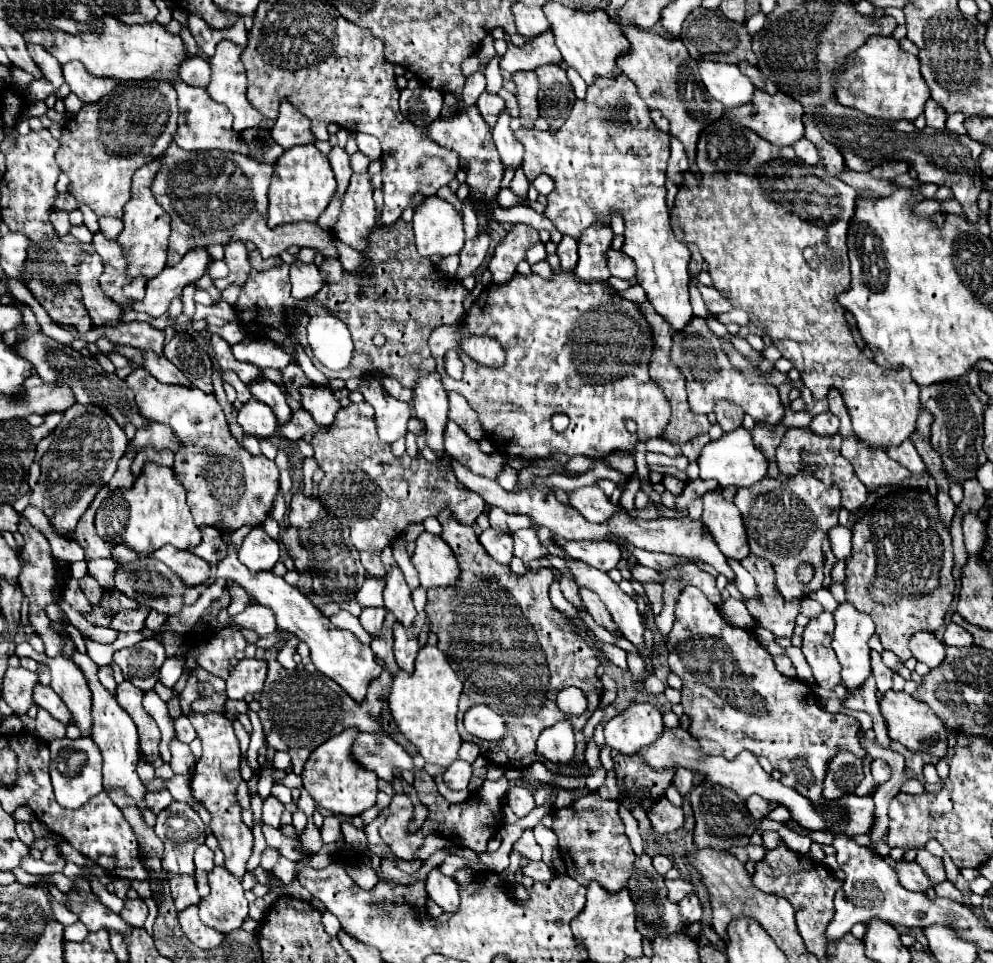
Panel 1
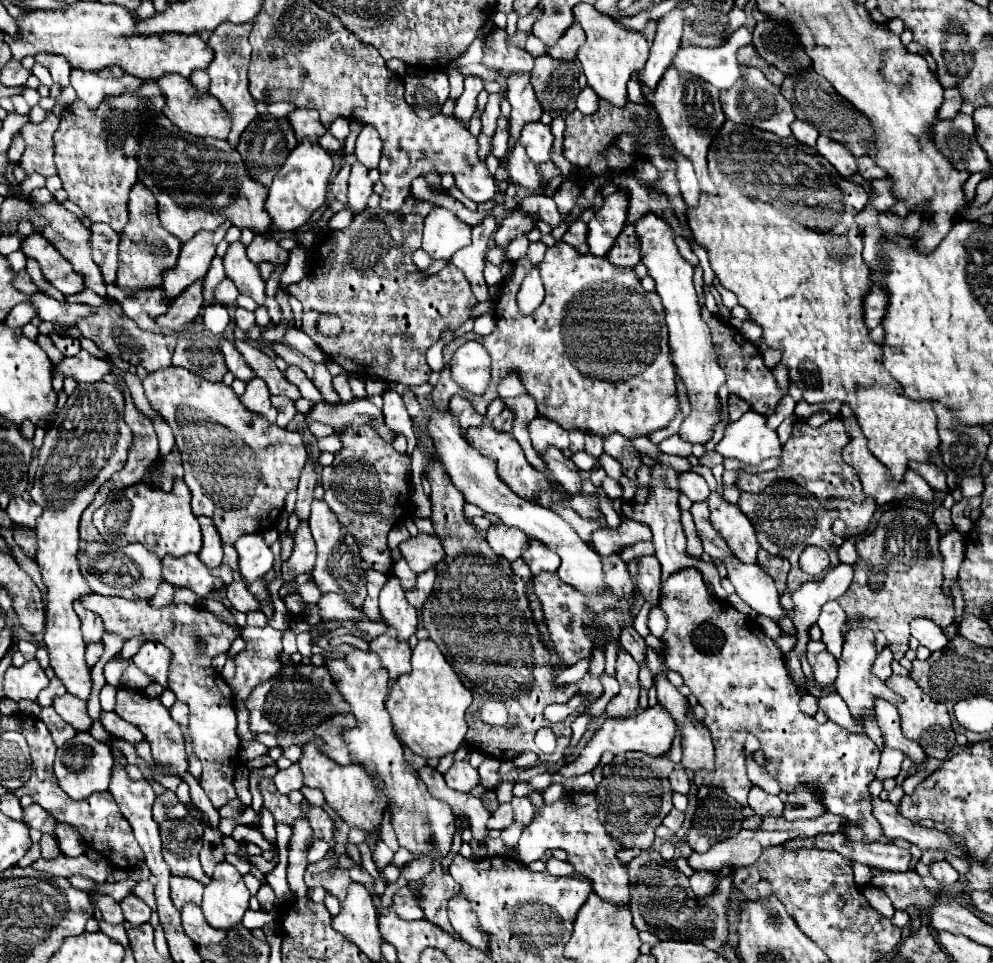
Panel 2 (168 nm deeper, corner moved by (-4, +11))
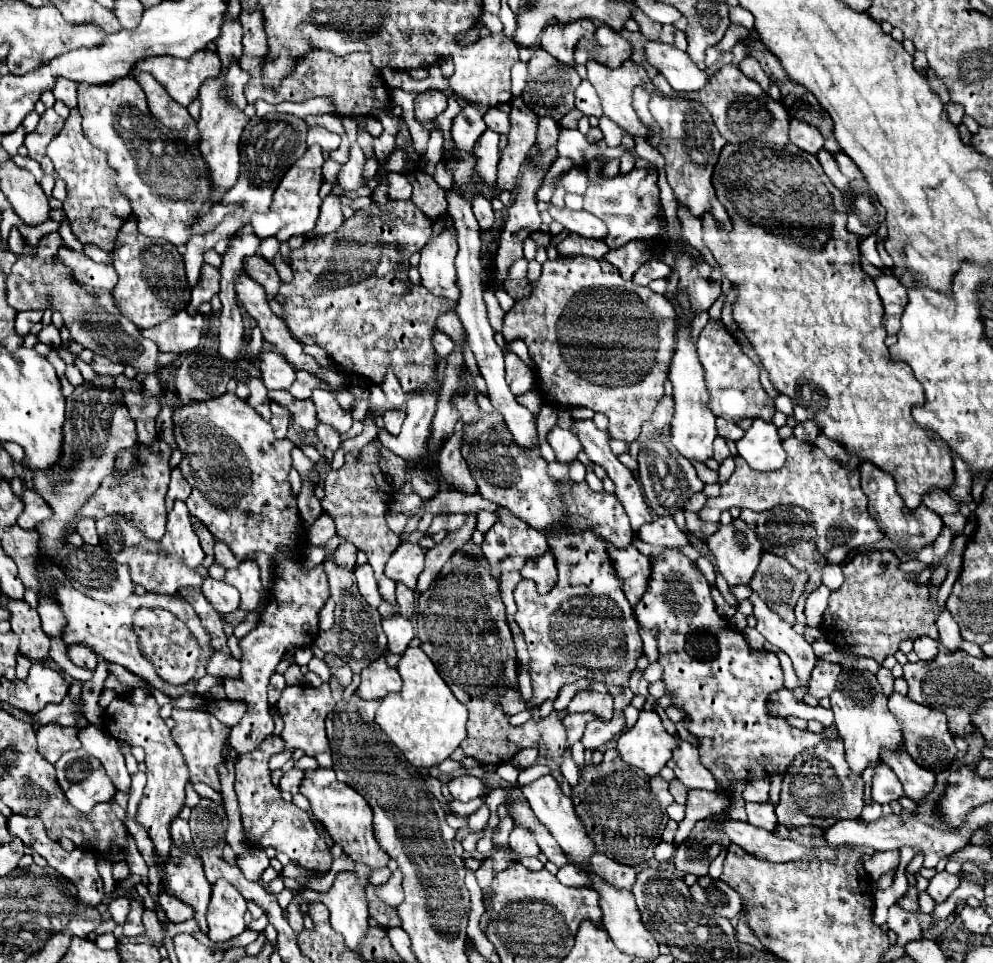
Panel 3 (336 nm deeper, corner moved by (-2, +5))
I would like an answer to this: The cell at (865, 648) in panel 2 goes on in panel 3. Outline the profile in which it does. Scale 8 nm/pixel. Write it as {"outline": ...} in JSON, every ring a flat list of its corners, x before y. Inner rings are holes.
{"outline":[[843,672,839,682,841,684,837,684,833,694,829,696,831,710,835,714,835,728,839,730,845,744,847,764,857,776,861,776,867,766,881,764,883,750,899,752,903,748,901,726,895,714,891,714,891,710,887,708,887,696,881,694,883,690,879,690,879,682,871,672]]}

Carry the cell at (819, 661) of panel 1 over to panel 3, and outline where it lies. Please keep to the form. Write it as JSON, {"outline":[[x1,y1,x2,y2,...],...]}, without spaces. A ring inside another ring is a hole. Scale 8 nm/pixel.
{"outline":[[817,662,817,666,811,672,811,682,809,682,809,694,815,696,817,700,831,696,835,682,839,678,841,666,839,664,831,664,831,662]]}

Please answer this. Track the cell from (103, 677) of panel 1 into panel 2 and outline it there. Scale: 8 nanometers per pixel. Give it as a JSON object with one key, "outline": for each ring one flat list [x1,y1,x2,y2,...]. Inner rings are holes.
{"outline":[[105,684,101,688,101,708,103,710,113,710,115,708,115,694,117,694,119,686,111,686,111,684]]}

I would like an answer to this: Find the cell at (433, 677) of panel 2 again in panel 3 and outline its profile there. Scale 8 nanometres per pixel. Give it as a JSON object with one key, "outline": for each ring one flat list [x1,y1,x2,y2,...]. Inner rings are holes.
{"outline":[[407,648,399,662,399,674,403,688,399,694,383,698,377,710,377,724,391,738,391,742,403,752,407,762,417,768,431,768,441,764,465,738,467,708,453,696,443,682,433,662,421,648]]}

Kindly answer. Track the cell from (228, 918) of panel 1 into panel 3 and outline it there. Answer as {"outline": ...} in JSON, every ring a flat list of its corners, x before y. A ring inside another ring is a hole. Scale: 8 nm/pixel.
{"outline":[[217,880,213,884,211,902,205,914,209,926,207,936,213,942,225,942,239,936,247,928,243,922,245,910,247,900,227,880]]}

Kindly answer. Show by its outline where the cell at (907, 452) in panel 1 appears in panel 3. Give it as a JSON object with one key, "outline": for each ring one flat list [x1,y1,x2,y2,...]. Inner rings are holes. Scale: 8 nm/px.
{"outline":[[931,490,931,494,925,494,923,496,923,504,933,510,935,514,939,516,945,516,945,514,957,514,959,512,959,506,957,502,943,490]]}

